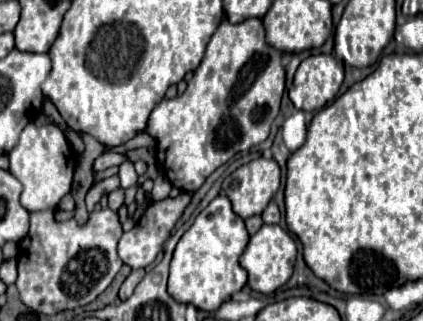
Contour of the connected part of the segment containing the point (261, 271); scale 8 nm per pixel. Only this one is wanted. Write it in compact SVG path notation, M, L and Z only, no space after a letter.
M262 225L258 233L250 237L250 243L240 257L240 265L248 273L248 287L264 295L274 293L290 279L294 261L296 261L296 243L280 225Z

